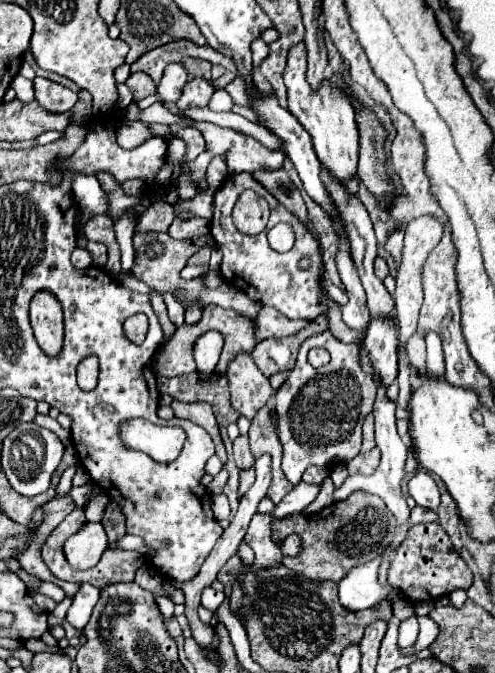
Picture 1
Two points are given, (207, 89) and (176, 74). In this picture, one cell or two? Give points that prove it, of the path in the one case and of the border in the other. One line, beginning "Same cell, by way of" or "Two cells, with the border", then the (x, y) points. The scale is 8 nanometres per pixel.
Two cells, with the border (176, 103), (177, 100), (179, 100), (179, 98), (181, 98), (181, 96), (183, 95), (183, 90), (186, 88), (187, 82), (190, 79)

